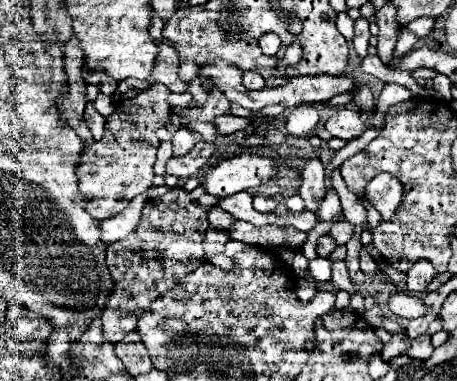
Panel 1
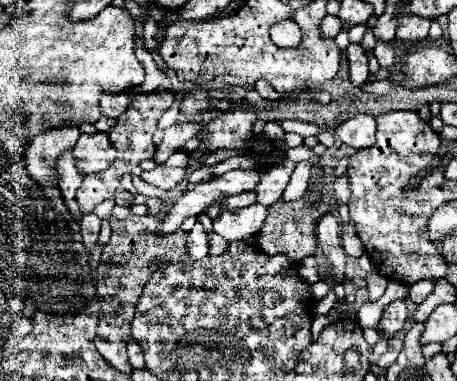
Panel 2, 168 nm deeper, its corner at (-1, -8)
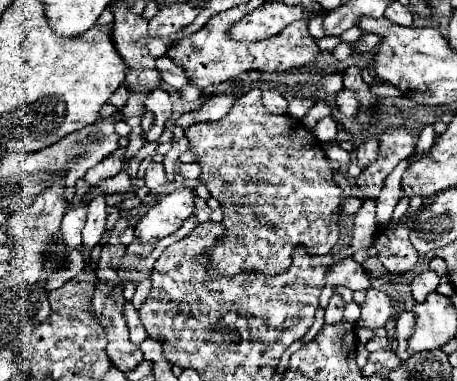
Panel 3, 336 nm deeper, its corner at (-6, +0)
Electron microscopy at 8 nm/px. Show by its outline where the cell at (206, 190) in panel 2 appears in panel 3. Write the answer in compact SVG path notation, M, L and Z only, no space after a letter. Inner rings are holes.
M179 188L149 208L135 226L135 236L139 236L139 242L149 244L155 238L173 234L193 214L195 198L197 194L193 190Z

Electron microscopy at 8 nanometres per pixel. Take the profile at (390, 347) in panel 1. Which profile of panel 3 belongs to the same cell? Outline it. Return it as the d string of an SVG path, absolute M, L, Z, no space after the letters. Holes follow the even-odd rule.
M375 330L375 338L367 342L367 350L369 350L369 352L385 350L388 346L389 340L387 339L387 332L385 332L385 330Z

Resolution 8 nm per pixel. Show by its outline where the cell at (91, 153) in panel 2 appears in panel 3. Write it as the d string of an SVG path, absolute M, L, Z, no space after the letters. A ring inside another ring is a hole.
M115 150L113 154L109 154L107 158L103 158L97 166L93 166L91 170L87 170L85 174L85 180L91 182L93 186L97 186L97 182L101 178L107 178L107 176L115 176L119 170L121 170L121 162L123 162L123 152L125 150Z

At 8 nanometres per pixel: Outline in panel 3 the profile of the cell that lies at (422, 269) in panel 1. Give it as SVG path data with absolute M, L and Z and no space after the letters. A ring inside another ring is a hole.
M423 270L421 274L417 274L411 282L411 294L415 298L415 302L423 302L439 284L439 276L431 270Z

